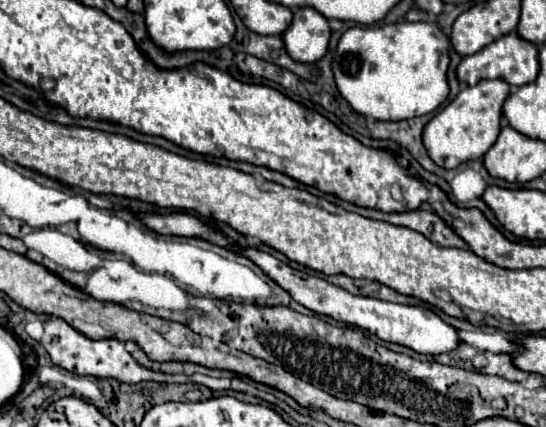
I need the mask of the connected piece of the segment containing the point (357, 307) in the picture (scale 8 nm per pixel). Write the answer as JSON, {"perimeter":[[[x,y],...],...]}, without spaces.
{"perimeter":[[[247,248],[247,258],[251,258],[273,282],[277,282],[281,288],[285,288],[297,302],[301,302],[305,308],[317,312],[317,314],[325,314],[331,316],[333,320],[339,322],[347,322],[347,324],[355,324],[375,336],[379,336],[381,340],[387,342],[395,342],[401,346],[407,346],[419,354],[429,354],[429,356],[437,356],[437,354],[445,354],[445,352],[453,352],[459,344],[461,338],[455,332],[453,326],[449,326],[445,320],[441,320],[433,310],[423,308],[423,306],[403,306],[403,304],[393,304],[393,302],[383,302],[377,298],[365,298],[365,296],[355,296],[349,294],[347,290],[329,284],[323,278],[305,274],[301,270],[291,268],[289,264],[273,258],[271,254]]]}

